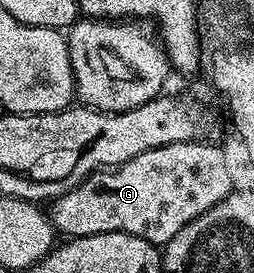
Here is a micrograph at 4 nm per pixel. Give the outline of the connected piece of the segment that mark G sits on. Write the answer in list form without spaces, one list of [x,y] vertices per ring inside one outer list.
[[[211,142],[145,150],[145,154],[129,158],[129,162],[91,173],[76,188],[50,201],[51,225],[67,238],[124,232],[148,244],[166,246],[185,225],[220,204],[233,191],[226,154],[207,143]]]

